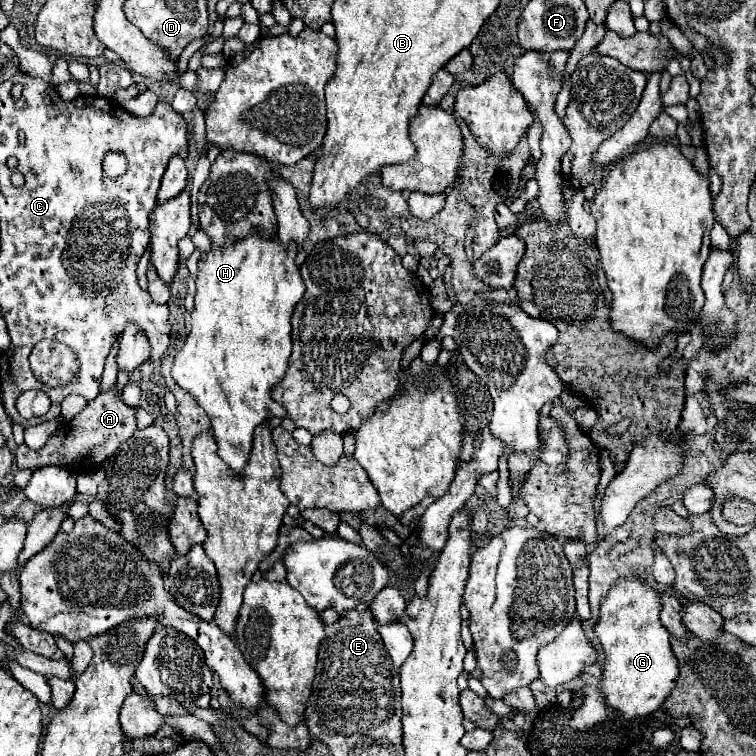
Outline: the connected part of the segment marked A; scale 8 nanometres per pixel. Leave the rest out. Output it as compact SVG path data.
M112 388L106 394L98 394L96 400L88 402L86 408L80 412L76 422L64 422L62 428L54 432L54 436L40 448L40 450L30 450L26 444L20 444L16 448L16 466L36 470L40 466L50 466L50 464L60 464L60 466L100 466L106 458L110 458L118 446L132 436L136 430L136 418L134 410L126 406L118 396L116 388Z

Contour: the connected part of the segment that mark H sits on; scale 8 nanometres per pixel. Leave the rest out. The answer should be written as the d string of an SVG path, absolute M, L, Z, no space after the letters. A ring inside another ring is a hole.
M250 236L248 240L240 240L232 246L214 246L210 252L202 254L202 260L198 264L198 292L194 296L196 308L192 312L192 330L182 350L176 354L172 378L192 394L192 398L210 418L218 454L234 472L242 472L248 462L256 426L260 426L268 418L286 416L286 410L272 400L270 392L276 384L282 382L288 370L288 360L292 354L290 322L294 306L304 294L304 282L300 278L298 266L294 264L294 258L296 246L288 246L288 250L284 250L280 240Z

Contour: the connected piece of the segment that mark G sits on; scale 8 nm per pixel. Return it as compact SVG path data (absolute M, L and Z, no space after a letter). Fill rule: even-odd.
M620 580L608 596L602 600L600 608L600 620L594 626L594 634L598 642L602 644L602 650L606 654L602 678L600 678L600 692L604 702L614 710L614 720L630 722L636 718L646 718L654 710L662 706L662 702L668 698L668 694L674 690L678 680L678 662L676 656L670 650L670 634L660 622L660 600L654 588L648 588L642 584L642 580Z

